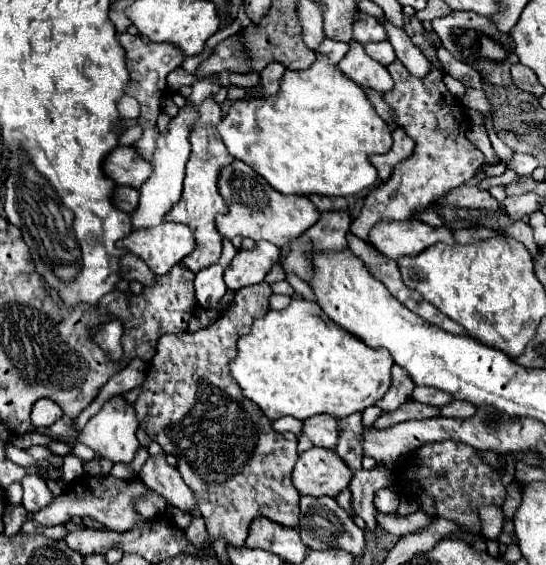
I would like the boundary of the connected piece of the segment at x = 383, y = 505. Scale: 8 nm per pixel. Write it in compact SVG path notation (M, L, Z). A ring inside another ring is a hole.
M383 487L377 491L375 495L375 507L379 513L395 513L399 507L399 495L395 491L391 491L389 487Z

